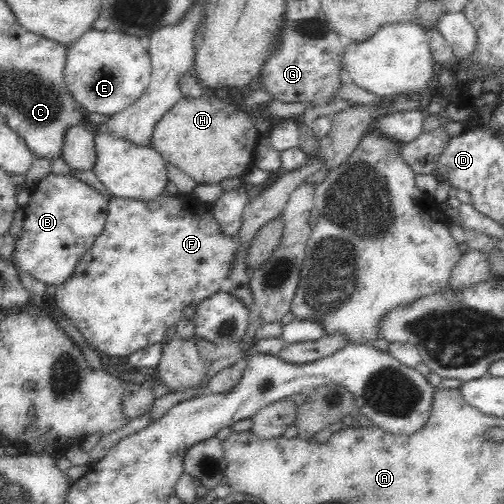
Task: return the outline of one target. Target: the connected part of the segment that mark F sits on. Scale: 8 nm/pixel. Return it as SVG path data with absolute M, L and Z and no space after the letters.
M190 190L176 196L163 191L152 201L110 198L102 233L86 250L66 283L57 286L55 298L60 315L72 320L88 345L104 355L128 356L162 343L169 328L183 319L184 308L220 292L222 283L236 266L236 255L242 246L240 234L226 235L211 208Z

